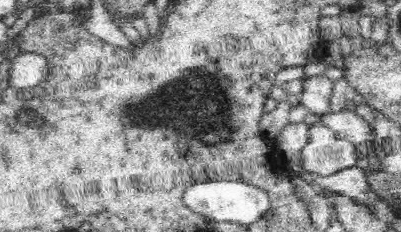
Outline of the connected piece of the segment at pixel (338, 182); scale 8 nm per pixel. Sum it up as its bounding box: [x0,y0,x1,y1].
[297,165,378,207]

